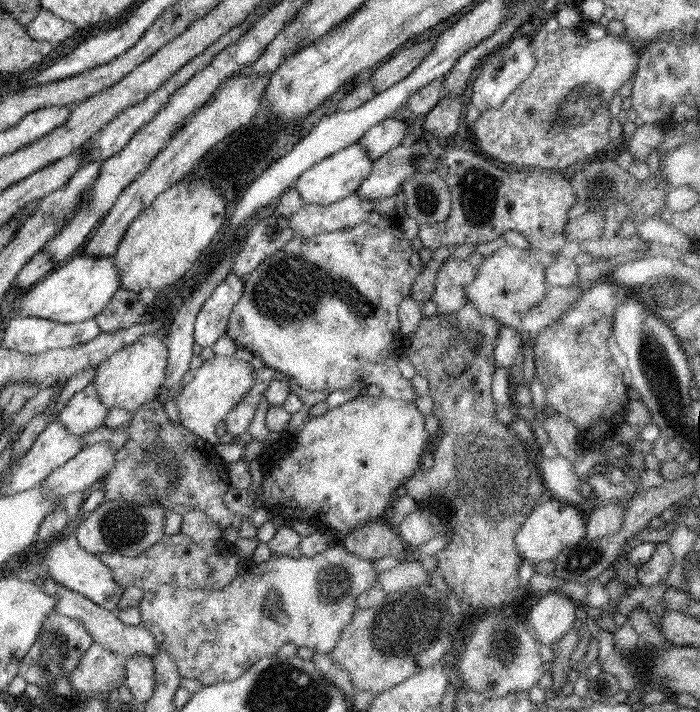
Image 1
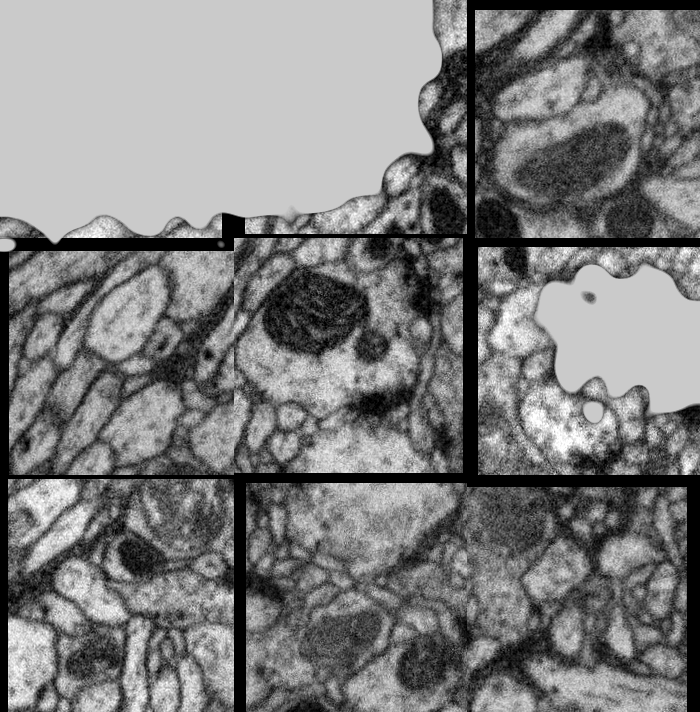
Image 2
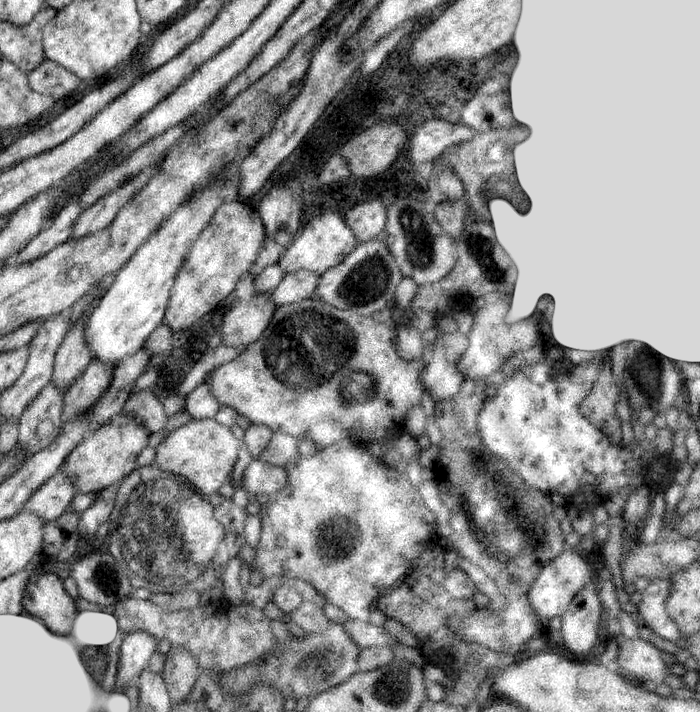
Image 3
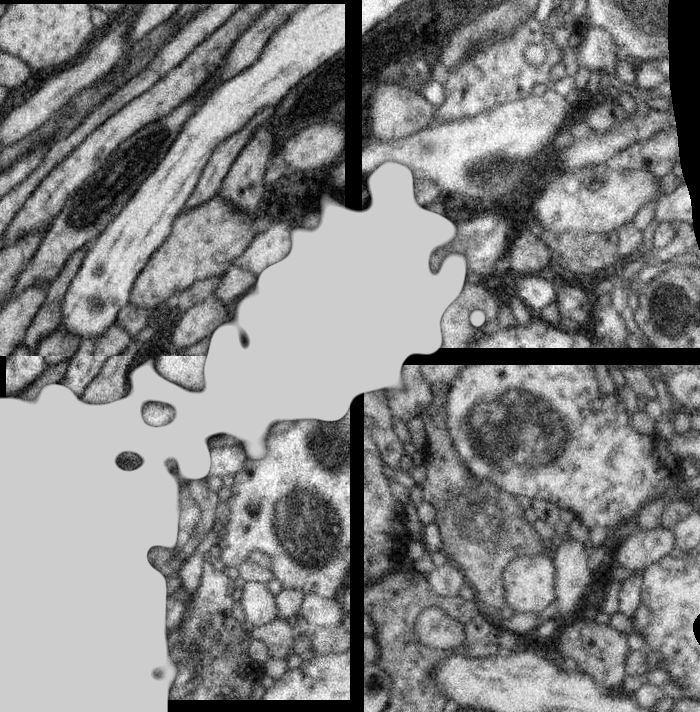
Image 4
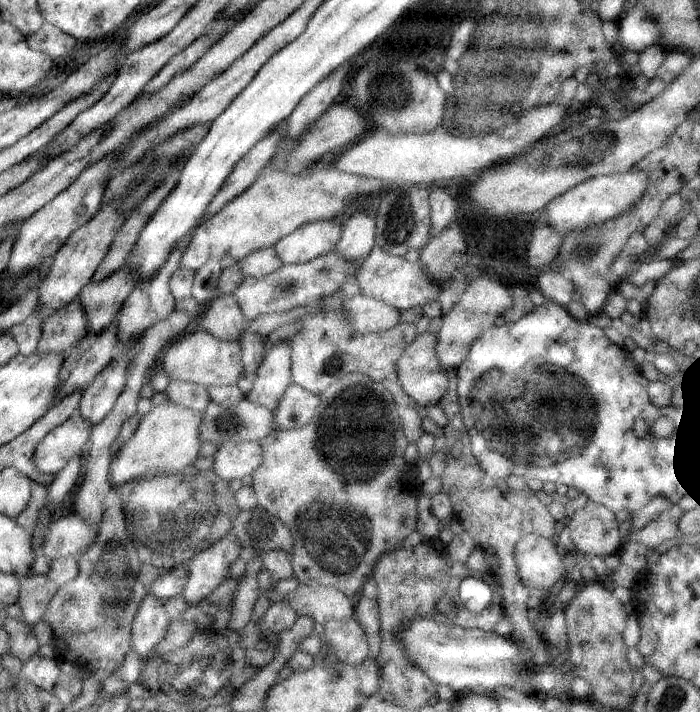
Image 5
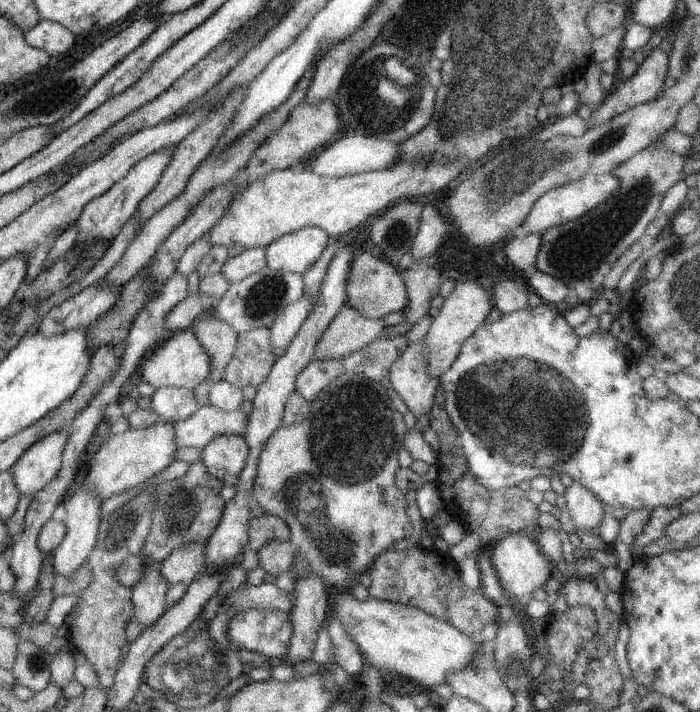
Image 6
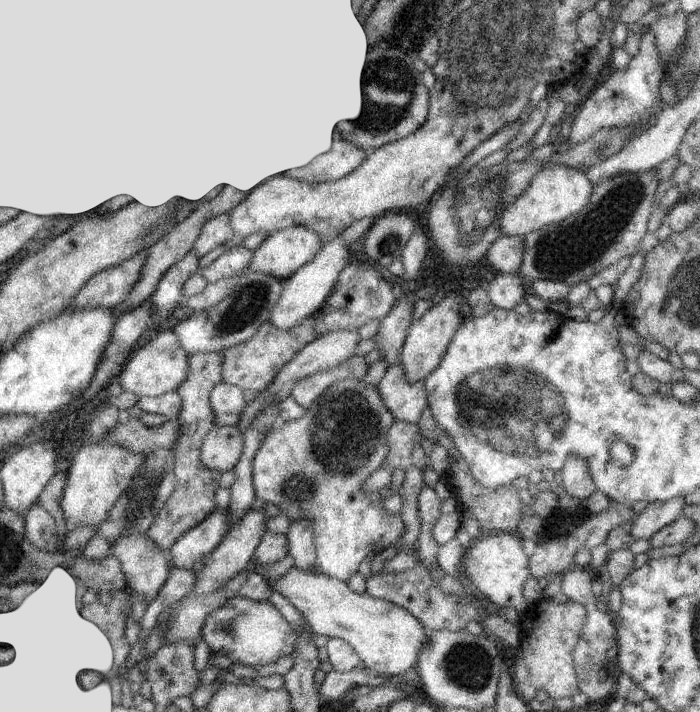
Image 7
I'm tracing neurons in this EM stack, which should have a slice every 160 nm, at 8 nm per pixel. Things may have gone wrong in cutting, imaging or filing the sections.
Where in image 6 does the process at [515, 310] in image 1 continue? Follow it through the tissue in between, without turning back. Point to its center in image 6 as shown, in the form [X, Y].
[466, 310]

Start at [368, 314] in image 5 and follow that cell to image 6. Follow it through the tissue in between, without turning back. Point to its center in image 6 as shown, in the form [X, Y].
[350, 332]

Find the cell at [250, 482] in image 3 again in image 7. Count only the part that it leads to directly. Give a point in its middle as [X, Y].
[223, 448]

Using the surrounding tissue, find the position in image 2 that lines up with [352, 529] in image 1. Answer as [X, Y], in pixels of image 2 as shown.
[389, 563]

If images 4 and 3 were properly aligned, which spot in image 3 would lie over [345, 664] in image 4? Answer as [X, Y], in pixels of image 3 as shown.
[369, 687]

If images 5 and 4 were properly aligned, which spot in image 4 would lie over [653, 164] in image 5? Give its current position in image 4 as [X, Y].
[624, 167]

